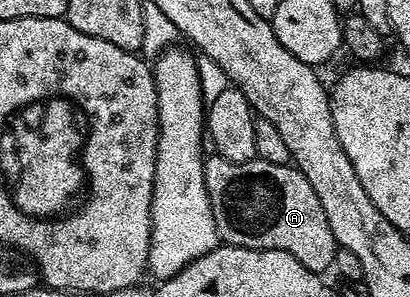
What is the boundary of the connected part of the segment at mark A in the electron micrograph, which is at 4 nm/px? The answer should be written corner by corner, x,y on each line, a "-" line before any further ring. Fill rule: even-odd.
205,157
204,182
216,218
219,237
235,248
284,250
308,270
325,273
340,247
328,226
328,214
312,190
312,182
290,164
273,164
257,158
248,162
228,162
224,157

